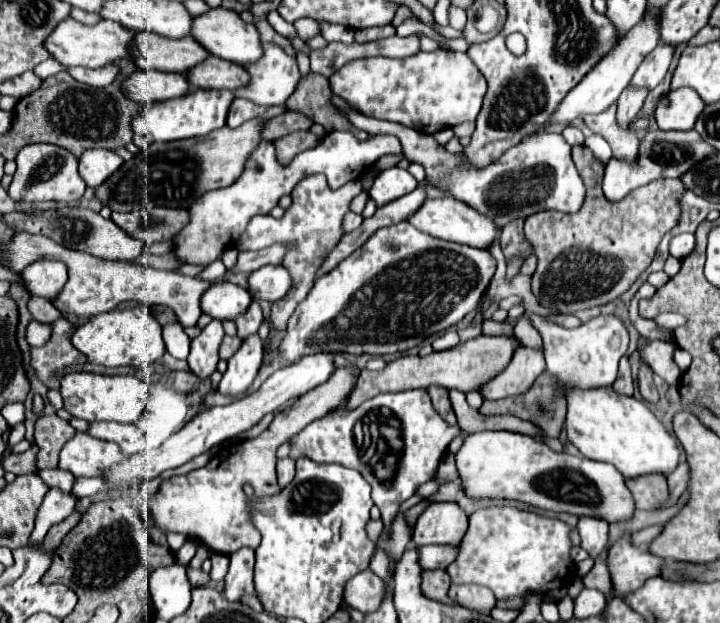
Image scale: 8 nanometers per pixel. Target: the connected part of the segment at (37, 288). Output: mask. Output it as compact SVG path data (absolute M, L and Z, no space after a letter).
M38 260L22 270L24 286L32 296L52 298L58 296L68 280L66 264L58 260Z

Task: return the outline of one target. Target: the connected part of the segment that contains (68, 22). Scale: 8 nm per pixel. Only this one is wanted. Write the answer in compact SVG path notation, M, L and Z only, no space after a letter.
M74 18L62 20L56 30L46 38L44 48L50 52L54 60L58 60L62 66L86 66L86 68L102 68L118 58L128 56L128 44L134 38L134 32L126 30L118 22L112 20L100 20L92 26L76 22Z

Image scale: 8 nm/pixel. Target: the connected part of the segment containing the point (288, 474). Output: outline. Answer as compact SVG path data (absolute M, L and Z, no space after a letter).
M284 458L278 462L278 484L288 486L294 478L294 462L290 458Z

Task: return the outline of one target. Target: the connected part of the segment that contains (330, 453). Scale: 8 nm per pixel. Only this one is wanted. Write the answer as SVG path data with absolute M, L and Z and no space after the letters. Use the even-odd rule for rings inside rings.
M406 390L406 392L396 392L396 394L378 394L378 396L370 398L370 400L366 400L364 404L360 404L354 410L336 408L328 416L308 424L300 434L290 438L290 458L292 460L310 458L314 462L336 462L336 464L342 464L342 466L358 470L368 480L368 484L372 486L372 500L380 508L384 524L390 526L392 518L398 512L398 506L404 500L408 500L416 492L416 488L420 484L424 484L424 482L434 478L440 458L444 456L444 452L448 450L448 444L458 434L460 434L458 426L448 426L442 420L442 416L436 414L426 390ZM356 422L364 422L368 426L364 436L360 438L360 442L354 436Z

